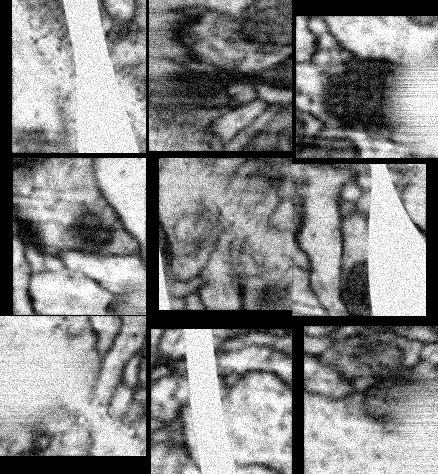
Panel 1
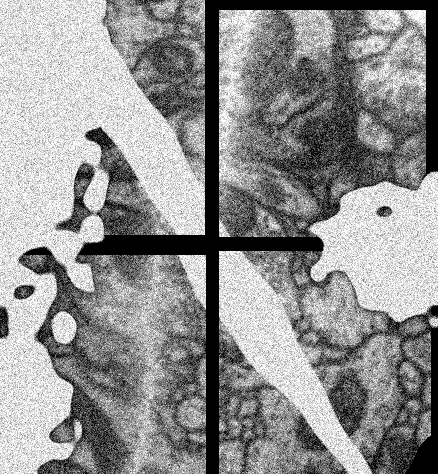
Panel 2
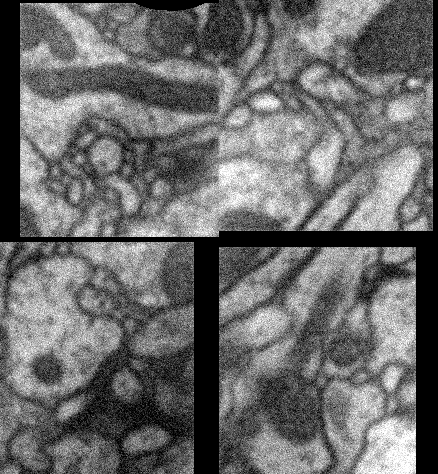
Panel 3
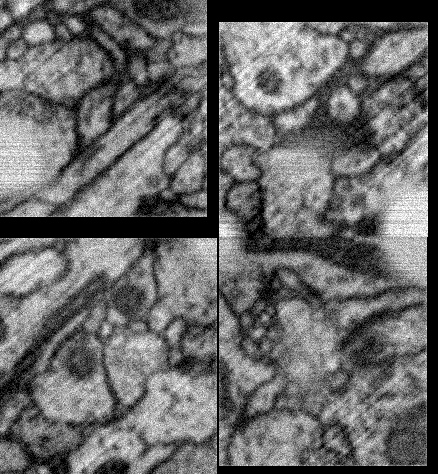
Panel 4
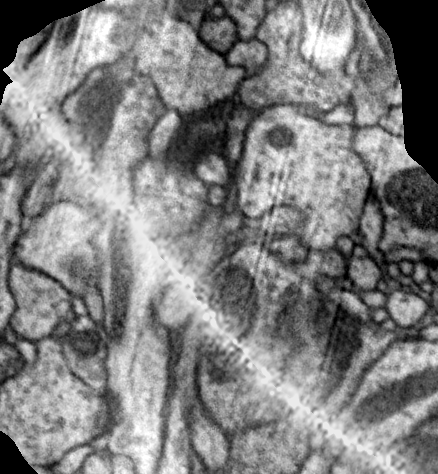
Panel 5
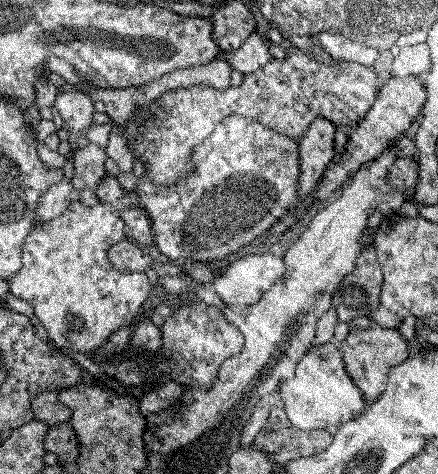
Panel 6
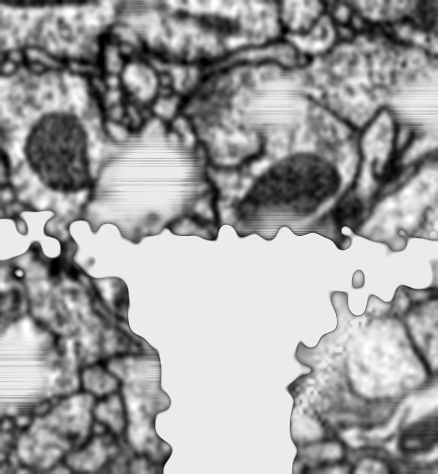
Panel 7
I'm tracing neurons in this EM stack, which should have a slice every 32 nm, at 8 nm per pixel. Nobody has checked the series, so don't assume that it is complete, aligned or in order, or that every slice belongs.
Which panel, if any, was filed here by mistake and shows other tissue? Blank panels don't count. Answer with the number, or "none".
1

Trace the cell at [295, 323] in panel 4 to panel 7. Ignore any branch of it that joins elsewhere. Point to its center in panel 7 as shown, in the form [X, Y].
[141, 80]

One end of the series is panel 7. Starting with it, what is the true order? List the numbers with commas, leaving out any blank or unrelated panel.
7, 6, 5, 4, 3, 2

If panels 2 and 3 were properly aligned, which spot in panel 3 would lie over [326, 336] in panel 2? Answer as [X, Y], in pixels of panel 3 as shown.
[37, 262]

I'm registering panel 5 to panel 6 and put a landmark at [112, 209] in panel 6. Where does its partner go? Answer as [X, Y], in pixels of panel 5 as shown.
[317, 250]

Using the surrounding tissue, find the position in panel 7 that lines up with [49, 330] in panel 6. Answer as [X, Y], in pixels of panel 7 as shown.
[102, 300]

